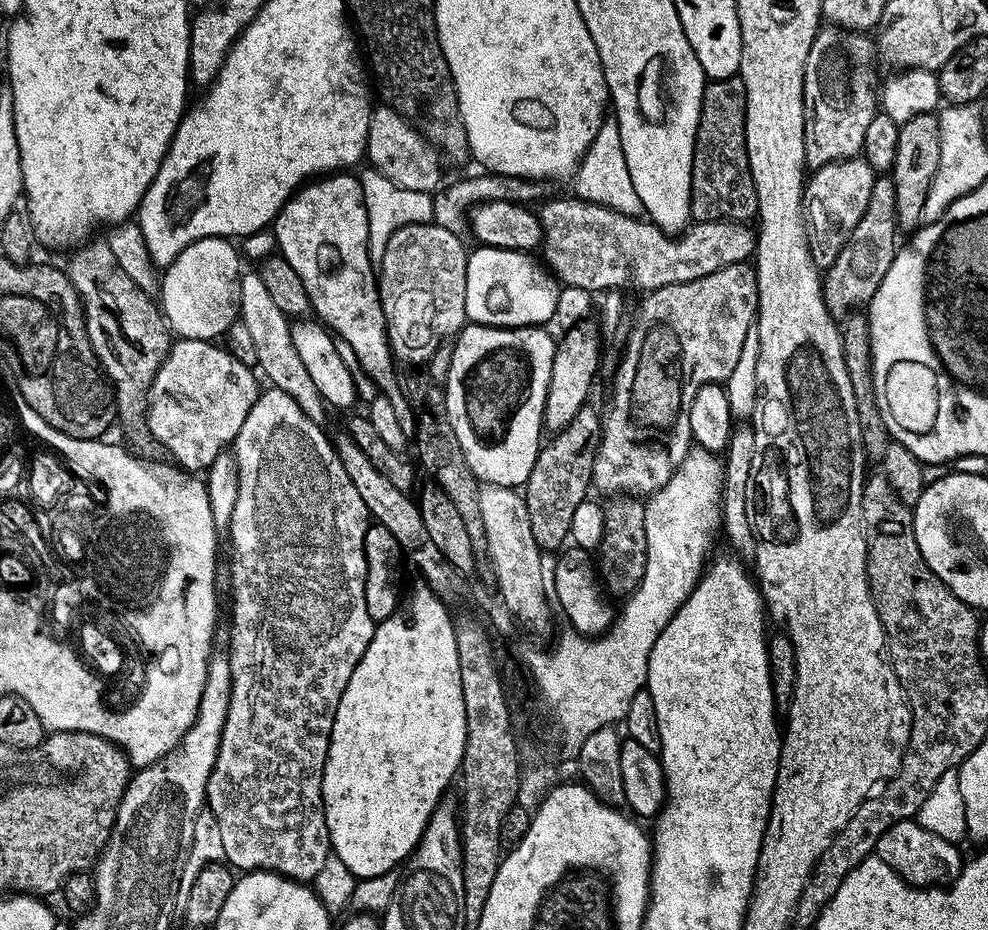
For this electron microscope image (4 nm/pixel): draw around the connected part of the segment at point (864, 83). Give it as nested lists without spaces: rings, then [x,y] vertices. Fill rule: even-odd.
[[[824,26],[816,33],[804,71],[804,162],[809,169],[863,153],[866,130],[878,113],[878,96],[872,93],[876,64],[878,49],[871,35],[839,26]]]

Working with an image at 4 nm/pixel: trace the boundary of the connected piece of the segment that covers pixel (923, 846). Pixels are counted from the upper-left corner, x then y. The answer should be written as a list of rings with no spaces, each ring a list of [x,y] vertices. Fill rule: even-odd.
[[[915,819],[900,820],[888,826],[886,834],[876,843],[875,855],[913,888],[935,888],[953,884],[959,878],[964,858],[961,858],[957,848],[953,841],[930,833]]]

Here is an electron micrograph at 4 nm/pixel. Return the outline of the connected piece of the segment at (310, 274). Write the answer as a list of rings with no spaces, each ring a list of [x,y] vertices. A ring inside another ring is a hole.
[[[332,174],[327,178],[317,179],[303,185],[286,203],[274,221],[274,244],[279,255],[293,267],[298,274],[302,286],[312,303],[312,312],[341,341],[348,343],[350,351],[356,355],[359,371],[367,374],[377,389],[394,406],[397,423],[400,424],[402,434],[413,439],[416,434],[417,420],[413,410],[402,394],[398,372],[392,369],[394,357],[388,345],[388,329],[384,326],[384,311],[380,305],[380,289],[378,276],[374,271],[374,261],[368,253],[368,211],[364,205],[364,195],[359,179],[352,174]]]

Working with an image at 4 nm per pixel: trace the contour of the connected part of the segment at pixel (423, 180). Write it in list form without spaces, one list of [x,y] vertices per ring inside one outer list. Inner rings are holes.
[[[387,106],[373,107],[370,126],[368,127],[368,146],[366,160],[371,167],[380,170],[383,164],[392,164],[387,173],[390,182],[402,186],[406,190],[422,190],[434,193],[441,187],[440,164],[441,157],[435,148],[395,110]]]

